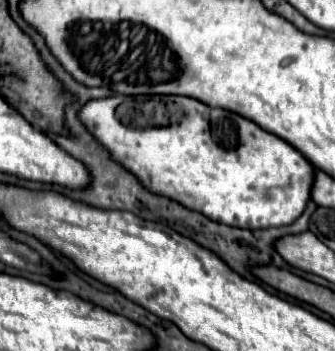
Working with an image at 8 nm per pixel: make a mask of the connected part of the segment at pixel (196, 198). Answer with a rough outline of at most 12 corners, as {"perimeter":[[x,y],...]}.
{"perimeter":[[111,95],[77,117],[145,189],[293,223],[313,165],[231,111]]}

